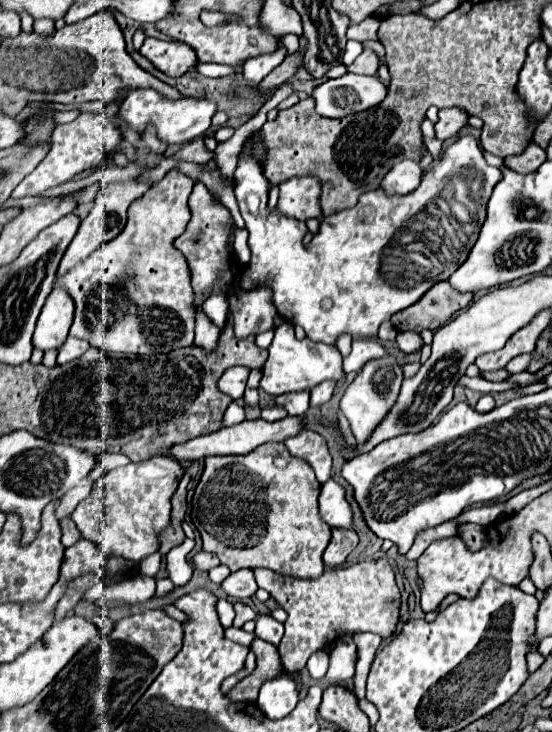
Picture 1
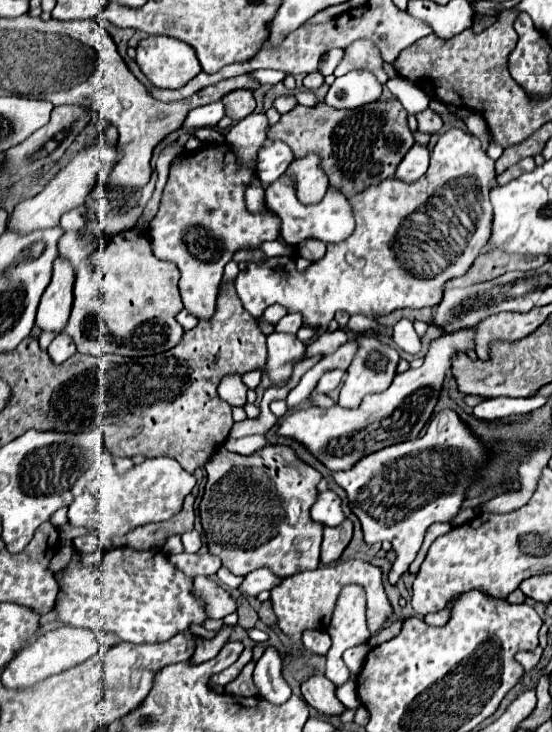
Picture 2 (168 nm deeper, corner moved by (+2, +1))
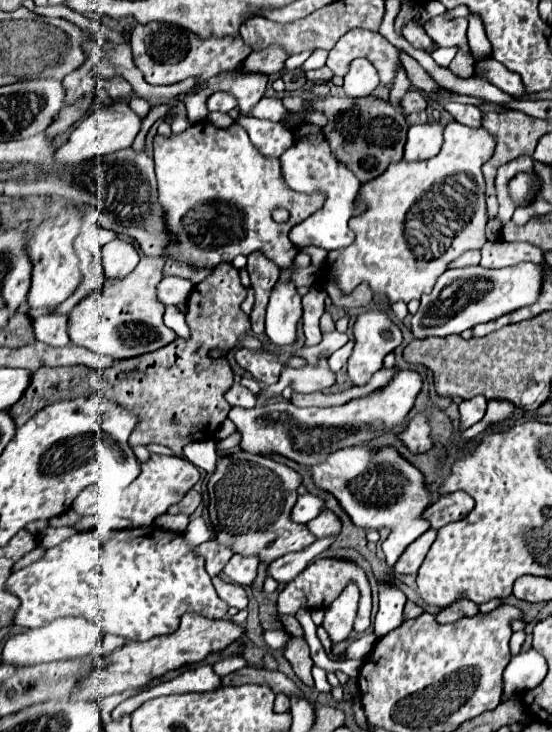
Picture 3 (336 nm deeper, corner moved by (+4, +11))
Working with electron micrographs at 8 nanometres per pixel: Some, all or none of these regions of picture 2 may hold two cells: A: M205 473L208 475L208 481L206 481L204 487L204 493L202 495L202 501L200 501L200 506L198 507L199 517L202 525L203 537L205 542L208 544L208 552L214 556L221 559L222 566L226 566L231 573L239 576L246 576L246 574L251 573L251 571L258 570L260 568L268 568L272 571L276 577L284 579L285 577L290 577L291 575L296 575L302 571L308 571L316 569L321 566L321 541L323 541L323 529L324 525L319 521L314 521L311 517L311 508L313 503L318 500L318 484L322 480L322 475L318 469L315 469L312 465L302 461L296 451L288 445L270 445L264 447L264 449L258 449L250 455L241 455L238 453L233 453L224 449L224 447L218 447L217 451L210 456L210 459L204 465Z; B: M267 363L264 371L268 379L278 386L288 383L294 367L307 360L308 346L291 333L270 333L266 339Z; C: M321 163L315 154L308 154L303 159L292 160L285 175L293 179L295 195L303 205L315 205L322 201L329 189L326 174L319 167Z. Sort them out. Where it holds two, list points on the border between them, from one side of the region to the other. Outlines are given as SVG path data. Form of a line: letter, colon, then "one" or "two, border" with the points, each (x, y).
A: one
B: one
C: one

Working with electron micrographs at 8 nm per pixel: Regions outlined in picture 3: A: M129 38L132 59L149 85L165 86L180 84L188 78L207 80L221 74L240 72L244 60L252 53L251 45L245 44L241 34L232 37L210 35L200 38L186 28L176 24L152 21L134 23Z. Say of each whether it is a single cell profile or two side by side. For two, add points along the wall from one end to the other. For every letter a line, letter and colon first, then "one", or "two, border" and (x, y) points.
A: one

